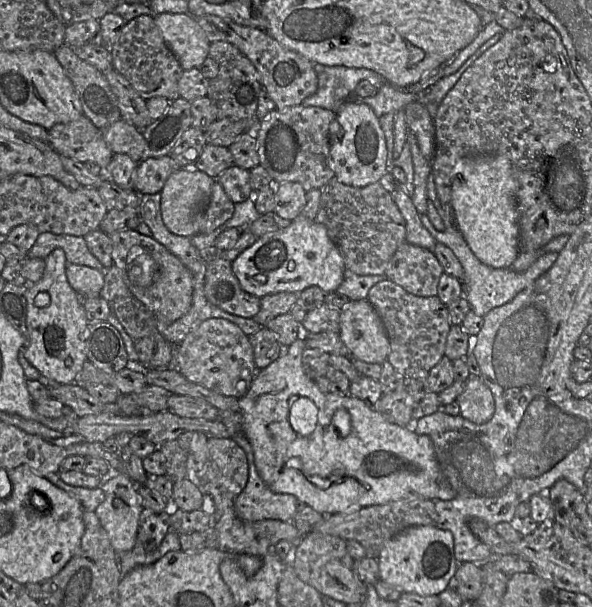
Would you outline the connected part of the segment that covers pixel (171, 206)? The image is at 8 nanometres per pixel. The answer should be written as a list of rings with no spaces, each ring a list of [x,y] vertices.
[[[194,168],[172,173],[161,191],[161,214],[174,234],[192,237],[197,232],[197,213],[210,197],[215,179]]]

